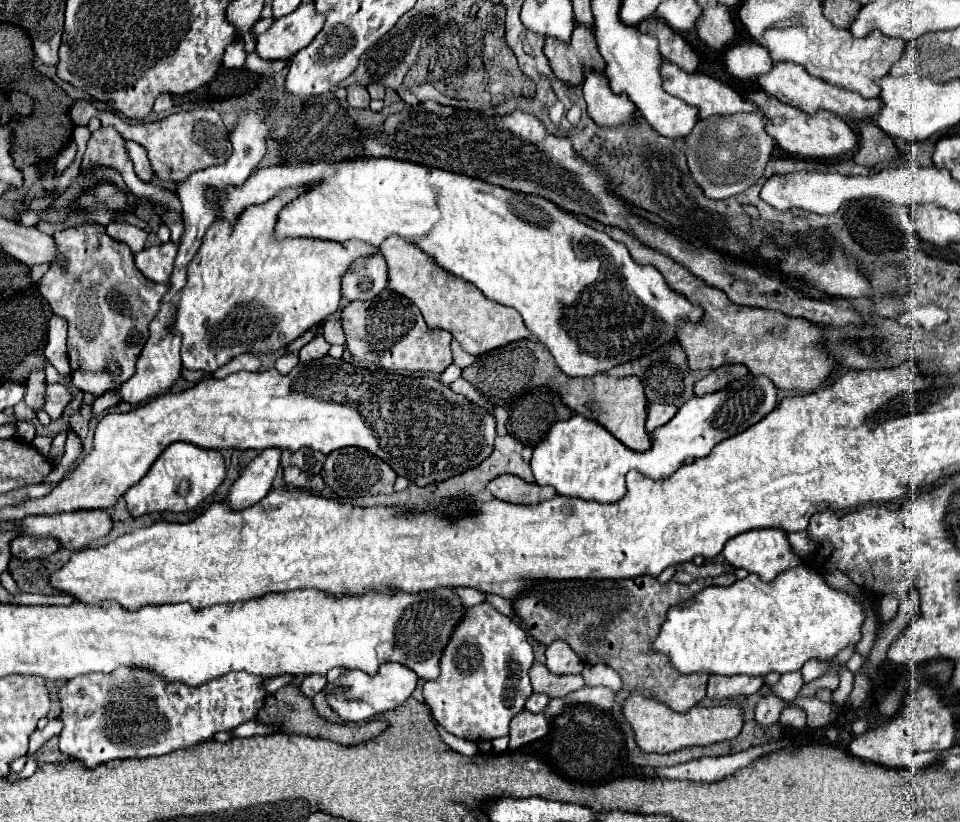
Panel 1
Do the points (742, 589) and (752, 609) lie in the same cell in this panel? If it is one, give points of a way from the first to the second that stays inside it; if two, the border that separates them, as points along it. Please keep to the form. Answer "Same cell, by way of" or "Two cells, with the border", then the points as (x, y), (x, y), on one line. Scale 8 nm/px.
Same cell, by way of (748, 600)

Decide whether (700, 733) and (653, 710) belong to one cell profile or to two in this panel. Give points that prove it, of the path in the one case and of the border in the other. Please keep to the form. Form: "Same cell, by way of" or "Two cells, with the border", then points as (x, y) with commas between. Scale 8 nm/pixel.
Same cell, by way of (668, 729)

